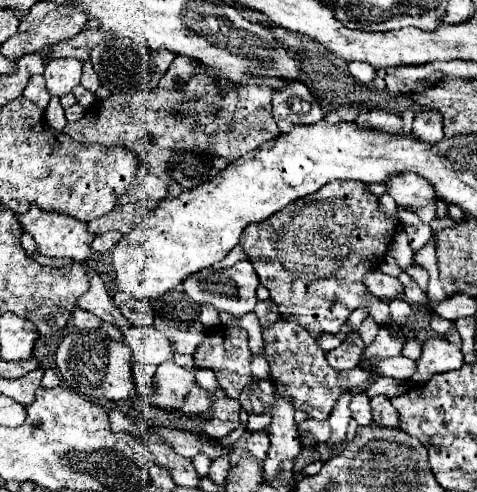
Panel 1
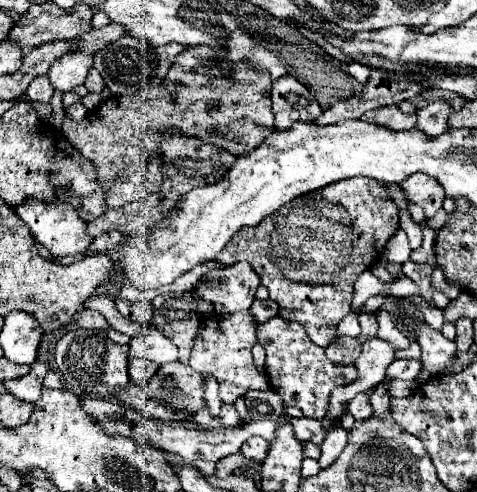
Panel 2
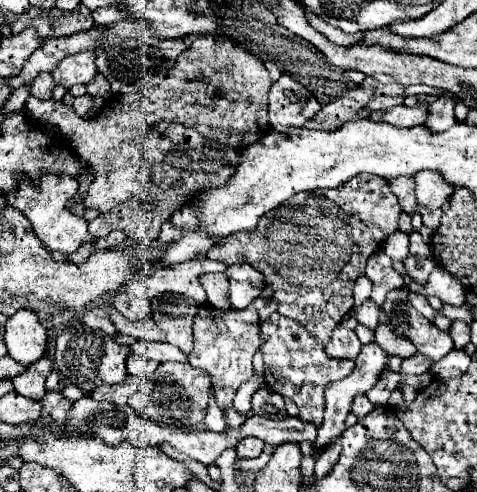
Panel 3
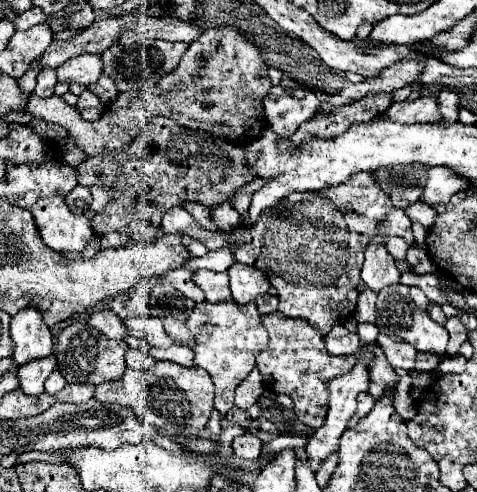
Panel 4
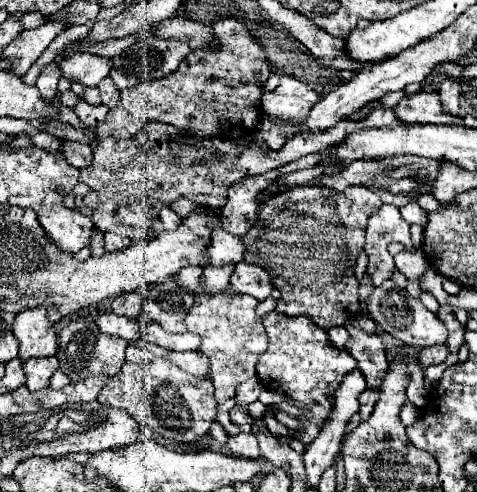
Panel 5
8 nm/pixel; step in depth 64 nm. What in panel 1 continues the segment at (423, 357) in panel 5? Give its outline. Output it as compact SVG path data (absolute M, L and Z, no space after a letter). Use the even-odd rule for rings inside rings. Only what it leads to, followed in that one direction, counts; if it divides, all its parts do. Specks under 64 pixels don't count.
M396 356L396 358L386 358L386 360L376 360L376 362L366 362L360 360L362 368L372 368L378 370L382 376L394 378L394 380L410 380L414 370L416 370L416 362L406 358L406 356Z

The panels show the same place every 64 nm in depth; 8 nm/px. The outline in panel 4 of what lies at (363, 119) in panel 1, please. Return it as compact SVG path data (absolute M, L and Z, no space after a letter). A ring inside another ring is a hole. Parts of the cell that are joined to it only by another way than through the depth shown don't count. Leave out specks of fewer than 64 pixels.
M420 96L416 102L396 102L386 112L380 112L378 118L396 122L396 124L414 124L414 122L436 122L440 120L436 96Z

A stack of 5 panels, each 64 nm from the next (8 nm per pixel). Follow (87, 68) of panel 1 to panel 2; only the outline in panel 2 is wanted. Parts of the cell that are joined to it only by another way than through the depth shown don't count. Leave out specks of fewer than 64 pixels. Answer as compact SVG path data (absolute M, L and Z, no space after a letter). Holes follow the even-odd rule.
M90 68L84 86L88 88L88 92L100 92L104 88L104 80L102 80L102 76L94 68Z

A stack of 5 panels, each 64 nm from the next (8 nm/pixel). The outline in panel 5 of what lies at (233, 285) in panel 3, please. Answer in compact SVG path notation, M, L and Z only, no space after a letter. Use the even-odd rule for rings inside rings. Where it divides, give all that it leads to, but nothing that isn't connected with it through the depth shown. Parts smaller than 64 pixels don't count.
M238 262L234 268L234 274L230 278L230 286L232 286L232 290L236 290L240 294L250 294L256 300L264 300L270 296L272 278L260 266Z

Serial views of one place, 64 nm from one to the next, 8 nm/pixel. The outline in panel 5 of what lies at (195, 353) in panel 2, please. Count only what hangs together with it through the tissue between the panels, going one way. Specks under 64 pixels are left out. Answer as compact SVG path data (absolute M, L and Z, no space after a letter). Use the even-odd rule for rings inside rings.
M186 266L180 270L180 284L186 286L188 290L196 292L196 302L190 308L186 316L186 328L202 338L200 344L200 354L204 354L210 360L210 376L216 388L216 402L218 402L218 416L216 420L220 426L226 430L228 436L234 436L240 432L238 426L234 426L228 418L230 408L234 408L234 392L240 382L246 382L250 376L254 376L256 360L268 348L268 336L264 332L264 326L254 312L258 300L252 296L240 296L232 292L230 288L222 294L208 296L200 290L200 276L202 268L200 266Z

